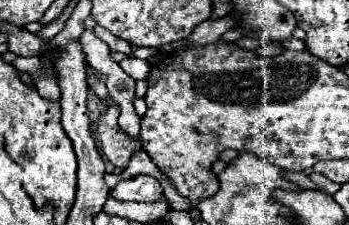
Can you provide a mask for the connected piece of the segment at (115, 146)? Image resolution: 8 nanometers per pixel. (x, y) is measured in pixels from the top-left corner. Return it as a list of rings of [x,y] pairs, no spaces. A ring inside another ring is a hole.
[[[107,109],[105,113],[101,113],[99,123],[97,123],[97,139],[103,145],[103,153],[107,155],[107,159],[115,165],[125,169],[131,155],[141,149],[141,141],[139,139],[129,139],[117,125],[117,115],[119,109]]]

